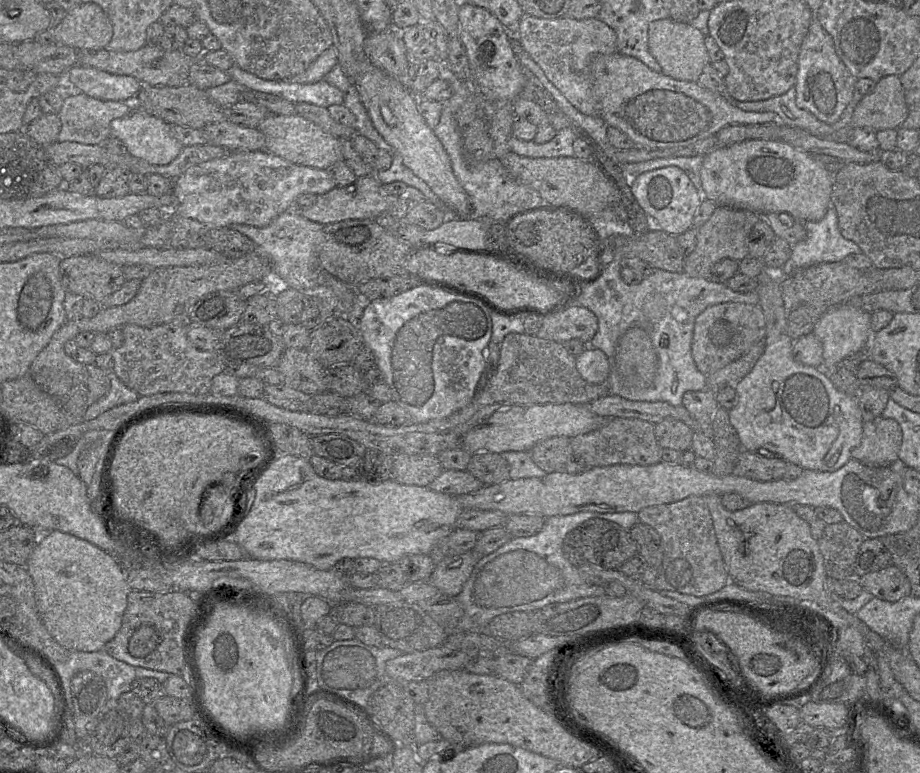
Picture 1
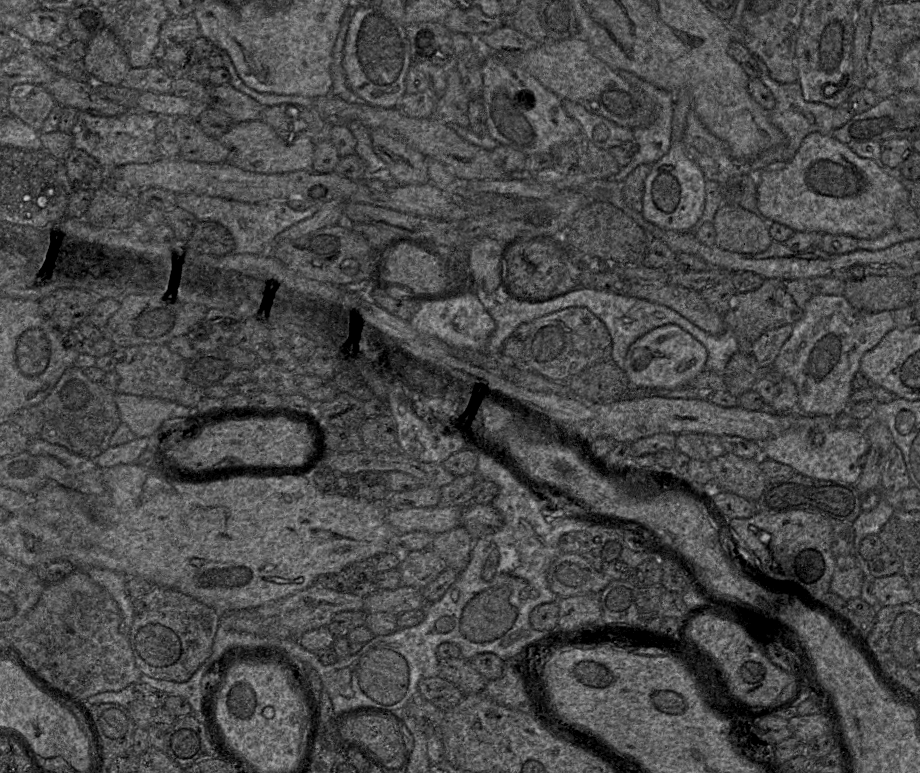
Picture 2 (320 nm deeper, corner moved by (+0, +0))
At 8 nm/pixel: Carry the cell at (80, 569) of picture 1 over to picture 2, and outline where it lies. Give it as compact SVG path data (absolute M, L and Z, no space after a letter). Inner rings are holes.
M98 567L82 570L84 570L94 582L107 590L115 600L122 615L120 631L125 635L129 635L134 621L134 600L131 599L127 591L128 577L118 572Z

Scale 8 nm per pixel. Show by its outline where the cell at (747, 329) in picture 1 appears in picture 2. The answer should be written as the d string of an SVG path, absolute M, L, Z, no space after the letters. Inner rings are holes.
M787 324L764 332L753 344L751 354L759 367L772 366L781 347L791 336L792 324Z

